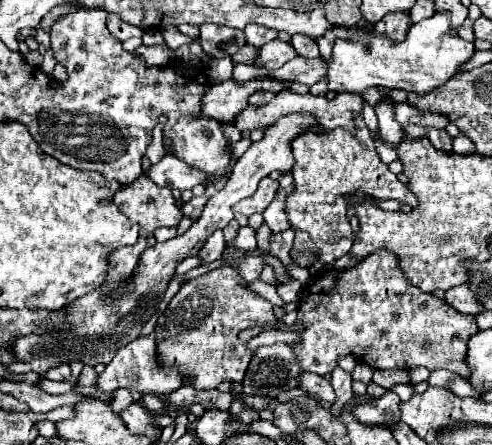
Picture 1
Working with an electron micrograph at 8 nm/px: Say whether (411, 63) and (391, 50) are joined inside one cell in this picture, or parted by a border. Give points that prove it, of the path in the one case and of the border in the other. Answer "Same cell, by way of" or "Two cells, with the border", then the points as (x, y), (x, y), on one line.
Same cell, by way of (412, 59)

